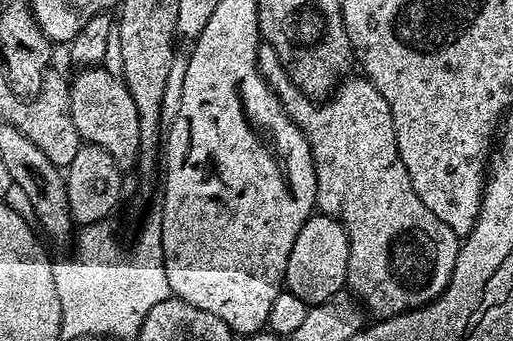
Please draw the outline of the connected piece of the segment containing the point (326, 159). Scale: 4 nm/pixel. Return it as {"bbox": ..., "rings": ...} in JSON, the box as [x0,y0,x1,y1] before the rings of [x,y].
{"bbox":[258,42,460,318],"rings":[[[265,42],[258,46],[258,72],[278,96],[286,117],[302,131],[310,144],[316,170],[314,203],[317,211],[340,222],[348,234],[350,249],[346,288],[374,318],[398,316],[401,312],[411,312],[431,304],[436,297],[441,296],[452,278],[460,238],[448,230],[448,226],[444,226],[444,222],[440,222],[440,218],[436,218],[436,214],[432,214],[432,210],[420,202],[416,190],[412,190],[408,170],[400,158],[392,110],[388,102],[384,102],[384,94],[380,94],[380,90],[376,90],[376,86],[372,86],[365,78],[346,78],[329,98],[321,102],[311,100],[298,89],[292,78],[288,78],[280,58],[276,58],[276,50],[272,50],[272,46]]]}

